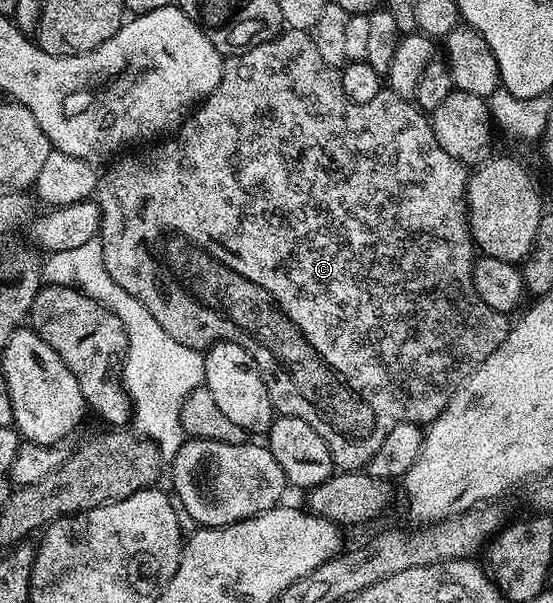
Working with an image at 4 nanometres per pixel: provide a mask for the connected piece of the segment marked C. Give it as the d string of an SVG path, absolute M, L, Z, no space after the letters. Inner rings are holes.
M285 30L267 42L256 44L253 48L247 48L230 55L224 61L221 81L217 89L206 100L201 101L196 111L176 129L175 134L162 139L161 142L162 144L158 148L149 148L146 152L135 153L134 156L122 155L120 158L114 159L108 165L110 168L103 172L103 175L97 181L95 199L101 207L99 239L111 278L115 282L119 282L119 286L123 286L123 290L127 290L127 294L131 294L131 298L139 298L139 302L143 302L143 306L147 306L147 310L151 310L151 314L163 326L163 330L167 330L167 334L171 334L177 342L183 342L185 346L191 346L198 350L208 350L223 340L231 340L235 344L244 346L253 355L253 361L257 364L257 367L267 377L269 397L274 409L282 416L303 418L303 422L307 422L307 426L311 426L327 442L333 454L333 463L338 469L364 469L370 458L379 450L379 446L383 446L383 438L387 438L387 434L391 434L391 430L395 430L395 426L399 426L399 422L410 420L412 424L422 426L432 424L435 417L445 409L447 402L453 397L453 393L461 387L461 383L488 356L495 354L495 350L499 350L503 338L507 338L511 324L506 313L491 310L491 306L487 306L487 302L483 302L483 298L479 298L479 294L473 285L473 266L475 263L473 252L475 253L475 245L472 230L469 228L469 199L467 197L470 169L463 161L456 160L450 154L447 154L442 146L439 146L439 142L436 141L436 136L433 133L430 117L410 97L383 90L379 94L375 94L375 98L371 98L371 102L360 104L351 98L347 98L338 69L327 63L323 54L319 54L313 37L308 31Z

